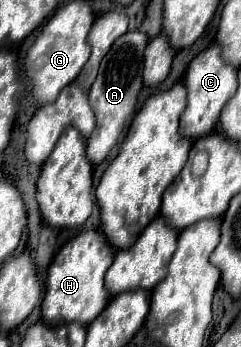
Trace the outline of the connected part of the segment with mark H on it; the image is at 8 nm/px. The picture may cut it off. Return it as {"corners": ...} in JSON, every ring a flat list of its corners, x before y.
{"corners":[[85,230,62,246,53,257,47,272,45,298,41,304,43,322,49,326,59,326,63,322,81,322,83,326,91,324,109,302,103,276,113,258,115,250,99,230]]}

